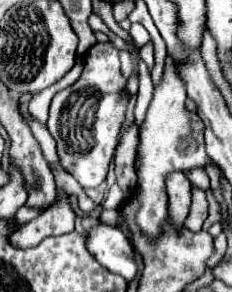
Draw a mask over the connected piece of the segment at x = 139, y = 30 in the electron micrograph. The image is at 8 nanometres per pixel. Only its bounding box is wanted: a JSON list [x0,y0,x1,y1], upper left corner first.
[129,23,151,49]

